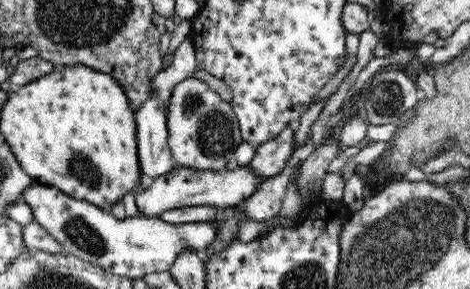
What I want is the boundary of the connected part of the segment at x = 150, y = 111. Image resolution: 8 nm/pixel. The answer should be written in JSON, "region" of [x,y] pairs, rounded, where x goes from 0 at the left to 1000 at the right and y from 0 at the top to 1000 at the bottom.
{"region":[[[404,128],[383,149],[370,176],[366,218],[347,235],[319,287],[315,343],[302,356],[302,370],[287,388],[291,519],[296,574],[300,585],[300,626],[306,644],[317,640],[340,606],[353,606],[374,578],[368,536],[360,512],[357,436],[355,436],[355,356],[366,329],[368,301],[419,246],[419,211],[415,201],[415,163]]]}

